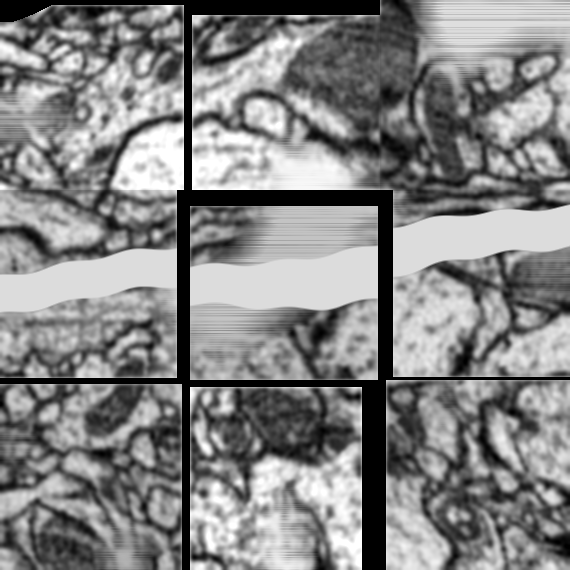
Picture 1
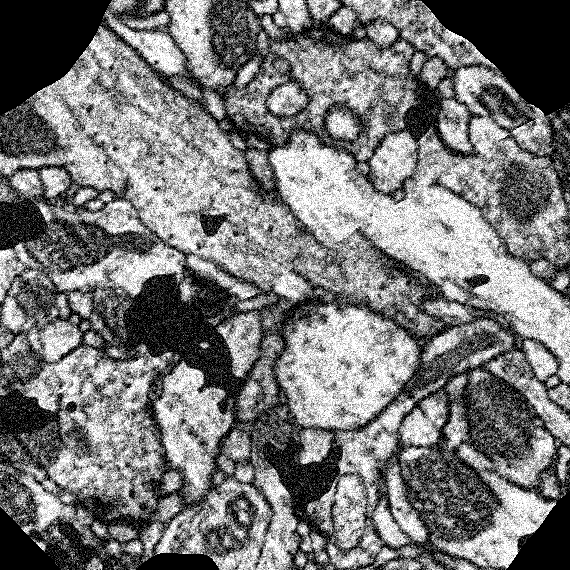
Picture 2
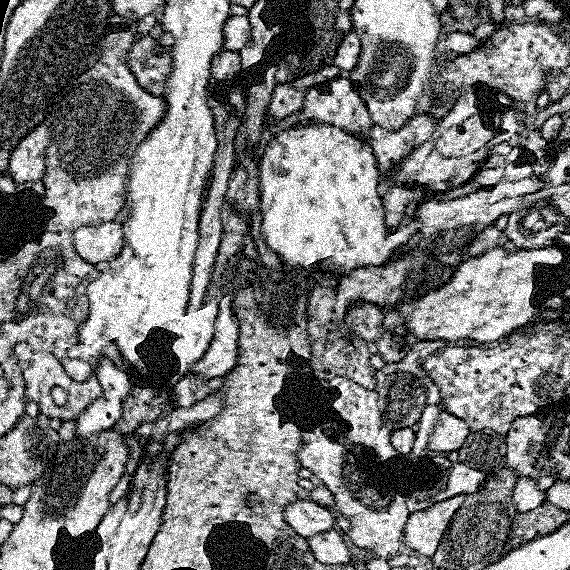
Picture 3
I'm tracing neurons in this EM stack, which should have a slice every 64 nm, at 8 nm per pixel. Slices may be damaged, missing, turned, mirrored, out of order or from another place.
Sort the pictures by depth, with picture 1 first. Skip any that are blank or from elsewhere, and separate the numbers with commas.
1, 3, 2

